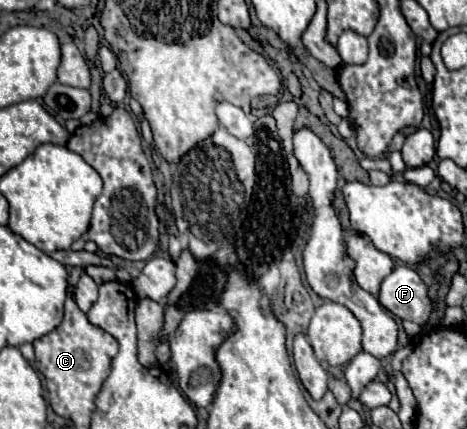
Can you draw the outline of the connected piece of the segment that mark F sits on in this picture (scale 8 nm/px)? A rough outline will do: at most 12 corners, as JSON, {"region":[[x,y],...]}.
{"region":[[397,265],[381,283],[379,303],[399,319],[425,325],[427,287]]}

